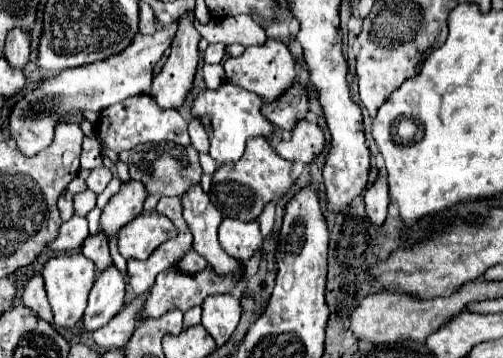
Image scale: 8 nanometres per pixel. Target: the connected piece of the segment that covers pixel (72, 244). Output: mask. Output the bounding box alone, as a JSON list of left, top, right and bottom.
[41,216,89,254]

